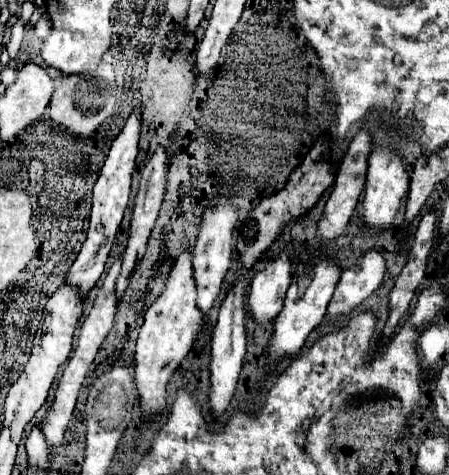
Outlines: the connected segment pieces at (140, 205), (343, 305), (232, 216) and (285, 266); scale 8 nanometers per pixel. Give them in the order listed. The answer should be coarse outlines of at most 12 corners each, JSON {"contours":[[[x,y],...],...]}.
{"contours":[[[157,148],[139,174],[117,302],[145,254],[165,184],[167,152]],[[369,250],[341,274],[327,308],[335,324],[381,284],[385,260]],[[233,200],[205,210],[193,248],[197,306],[211,312],[231,262]],[[289,248],[255,274],[249,314],[273,322],[291,284]]]}

